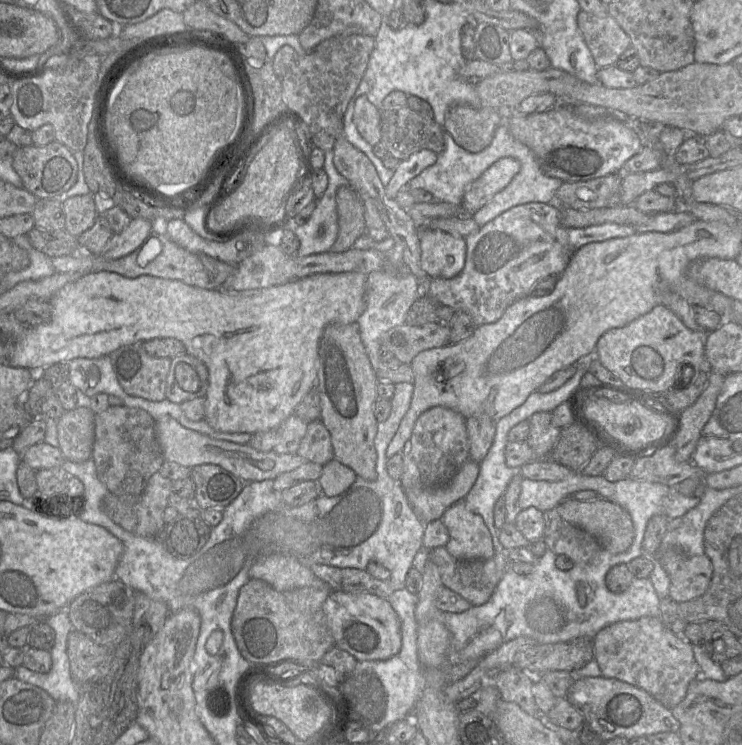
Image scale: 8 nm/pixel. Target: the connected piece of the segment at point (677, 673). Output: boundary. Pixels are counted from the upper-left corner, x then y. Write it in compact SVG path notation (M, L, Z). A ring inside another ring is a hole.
M644 616L613 623L601 629L593 643L594 659L603 677L640 688L670 709L683 701L689 684L701 677L693 645L669 630L660 617Z

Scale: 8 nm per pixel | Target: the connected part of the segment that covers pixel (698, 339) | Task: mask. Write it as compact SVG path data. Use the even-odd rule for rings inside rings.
M660 303L629 324L606 331L597 341L595 350L603 366L624 384L665 393L680 385L681 375L690 380L694 373L709 370L705 357L707 333L691 330L672 310Z

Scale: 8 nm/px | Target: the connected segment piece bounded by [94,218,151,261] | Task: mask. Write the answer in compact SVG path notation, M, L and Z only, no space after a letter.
M132 219L120 233L114 233L97 255L106 261L117 260L139 248L151 234L151 221Z

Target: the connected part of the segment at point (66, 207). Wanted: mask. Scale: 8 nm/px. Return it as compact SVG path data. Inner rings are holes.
M93 194L68 197L63 201L64 229L74 237L91 228L98 217Z

